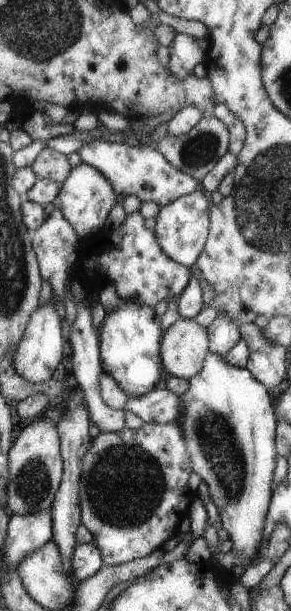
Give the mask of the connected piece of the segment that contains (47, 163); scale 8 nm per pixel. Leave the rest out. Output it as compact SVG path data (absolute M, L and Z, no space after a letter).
M49 146L41 149L30 169L36 174L37 179L47 179L59 184L68 177L72 170L65 155Z

